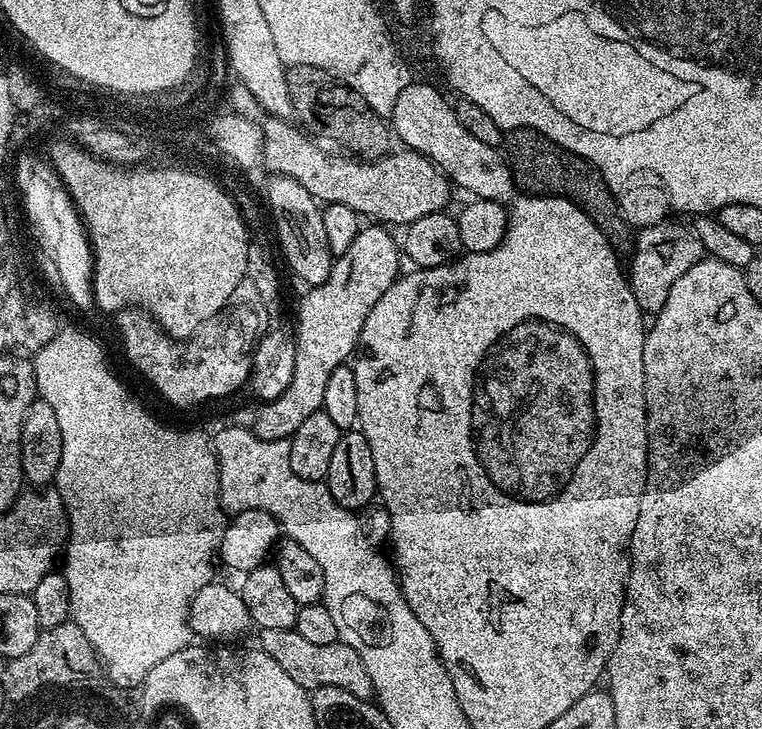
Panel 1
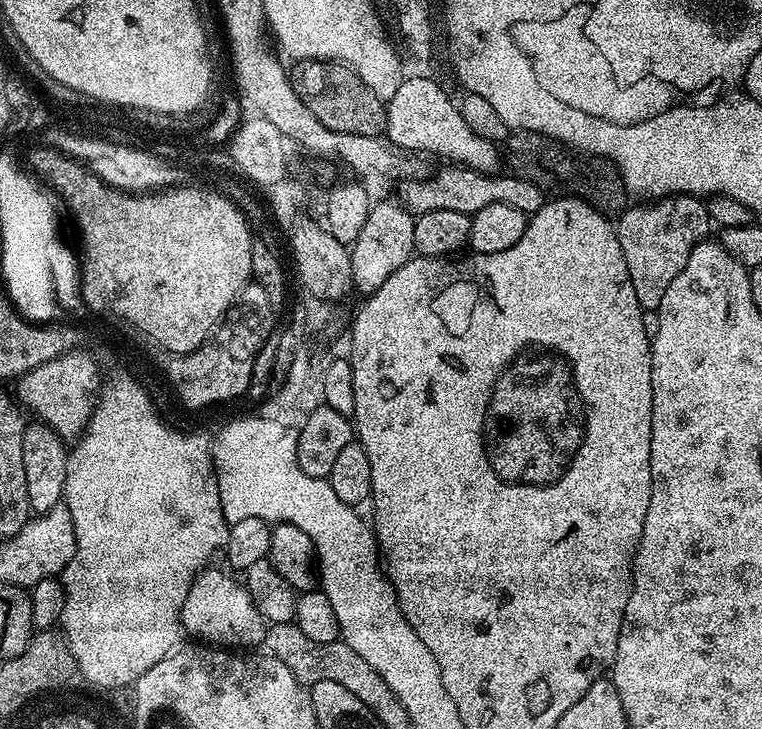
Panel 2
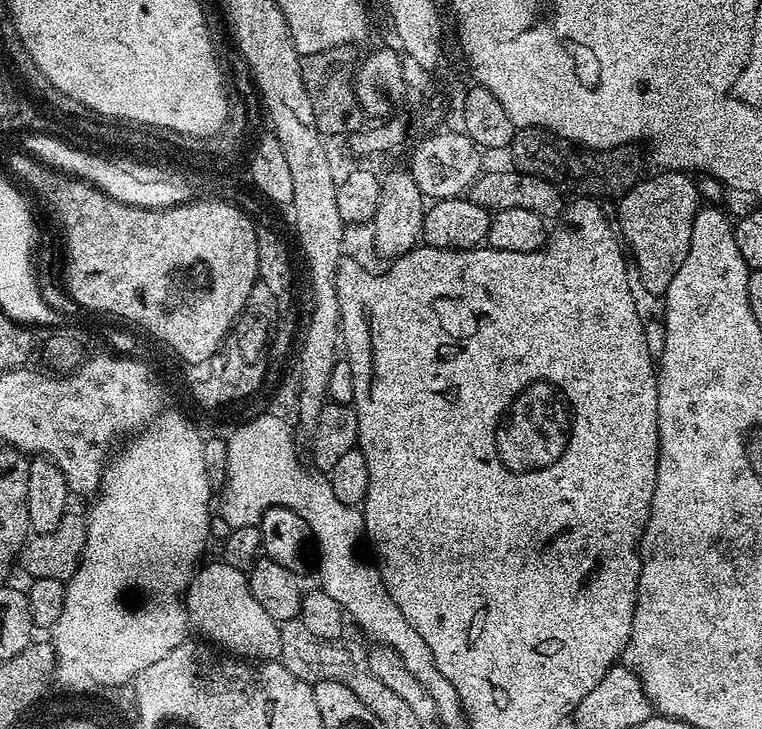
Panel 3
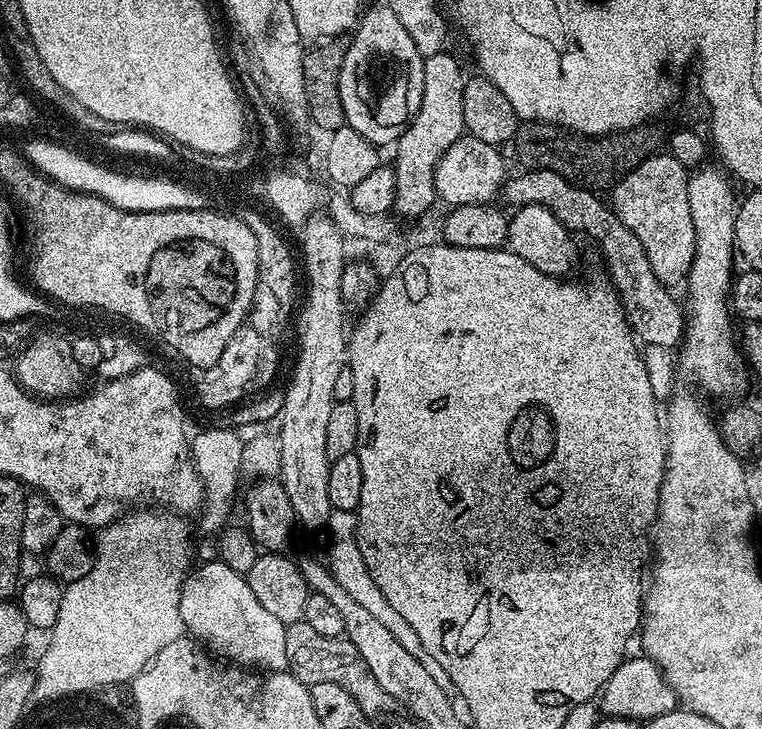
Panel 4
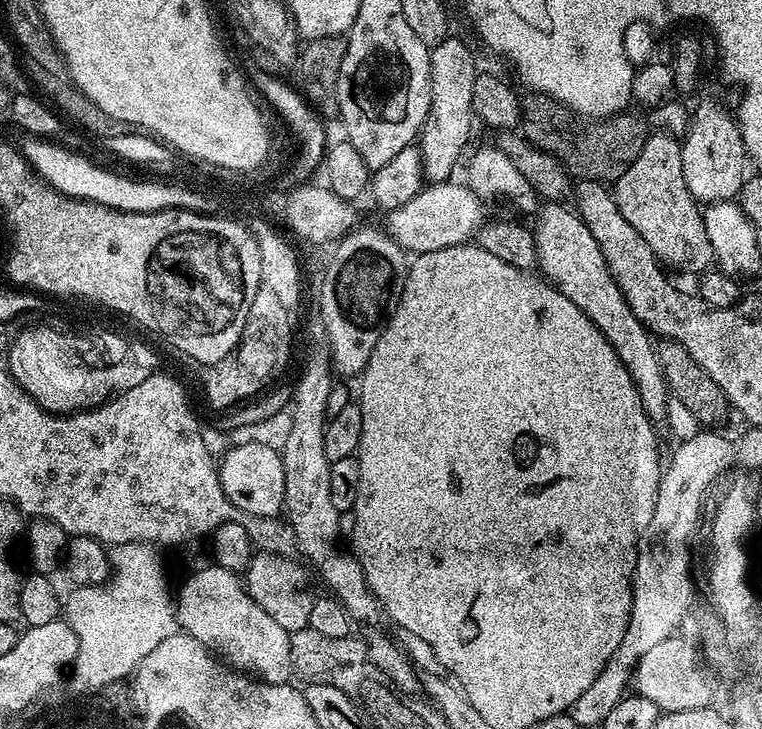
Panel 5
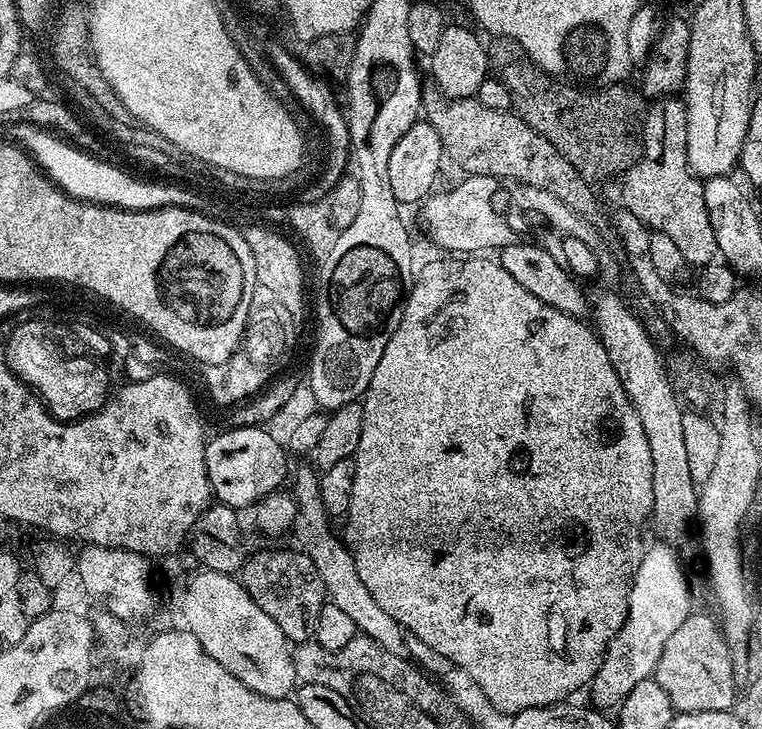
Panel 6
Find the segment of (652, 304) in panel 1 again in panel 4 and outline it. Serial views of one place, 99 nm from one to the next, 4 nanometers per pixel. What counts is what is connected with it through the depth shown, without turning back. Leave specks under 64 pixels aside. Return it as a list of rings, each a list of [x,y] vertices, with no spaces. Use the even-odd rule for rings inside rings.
[[[656,154],[644,164],[639,171],[633,171],[628,180],[621,184],[619,192],[610,194],[610,207],[616,217],[629,228],[642,242],[642,250],[646,250],[646,258],[650,258],[650,267],[654,270],[654,278],[666,286],[683,285],[688,279],[688,271],[694,262],[694,218],[690,218],[690,194],[688,193],[689,169],[678,162],[671,154]]]

